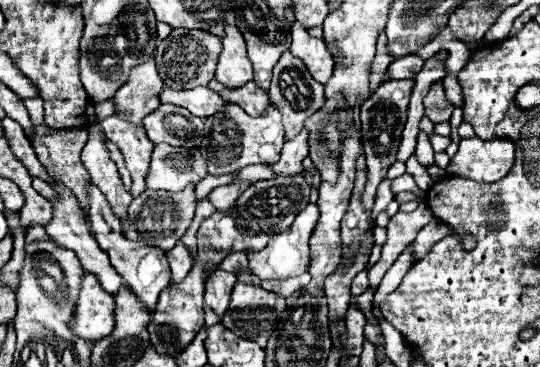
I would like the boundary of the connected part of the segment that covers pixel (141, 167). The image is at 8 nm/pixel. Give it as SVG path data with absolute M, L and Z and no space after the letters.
M115 114L101 122L101 130L123 152L125 164L127 164L131 178L133 178L129 192L135 198L137 194L141 194L145 190L145 176L149 172L153 142L145 136L143 128L137 128L137 126L121 120Z

